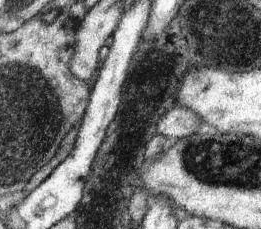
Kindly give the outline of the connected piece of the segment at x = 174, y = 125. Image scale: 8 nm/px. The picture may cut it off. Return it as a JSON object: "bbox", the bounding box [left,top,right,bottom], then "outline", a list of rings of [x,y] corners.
{"bbox":[157,106,202,142],"outline":[[[170,106],[157,121],[158,135],[164,135],[169,142],[196,134],[202,121],[189,109]]]}

